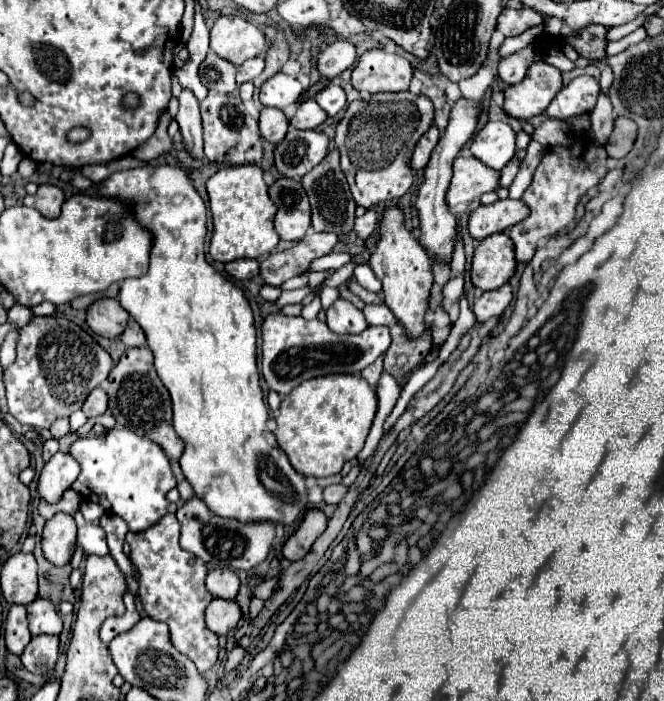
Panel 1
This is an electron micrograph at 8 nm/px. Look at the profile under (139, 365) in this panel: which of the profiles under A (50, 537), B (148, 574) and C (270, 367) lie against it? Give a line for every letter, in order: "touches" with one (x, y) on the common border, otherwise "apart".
A: apart
B: apart
C: apart

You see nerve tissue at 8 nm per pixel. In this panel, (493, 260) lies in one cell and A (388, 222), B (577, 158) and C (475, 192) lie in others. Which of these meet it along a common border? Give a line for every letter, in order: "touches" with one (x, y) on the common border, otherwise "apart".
A: apart
B: touches (513, 245)
C: apart

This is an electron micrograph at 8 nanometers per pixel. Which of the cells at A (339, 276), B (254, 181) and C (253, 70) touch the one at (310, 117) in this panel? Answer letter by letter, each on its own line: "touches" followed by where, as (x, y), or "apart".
A: apart
B: apart
C: apart

